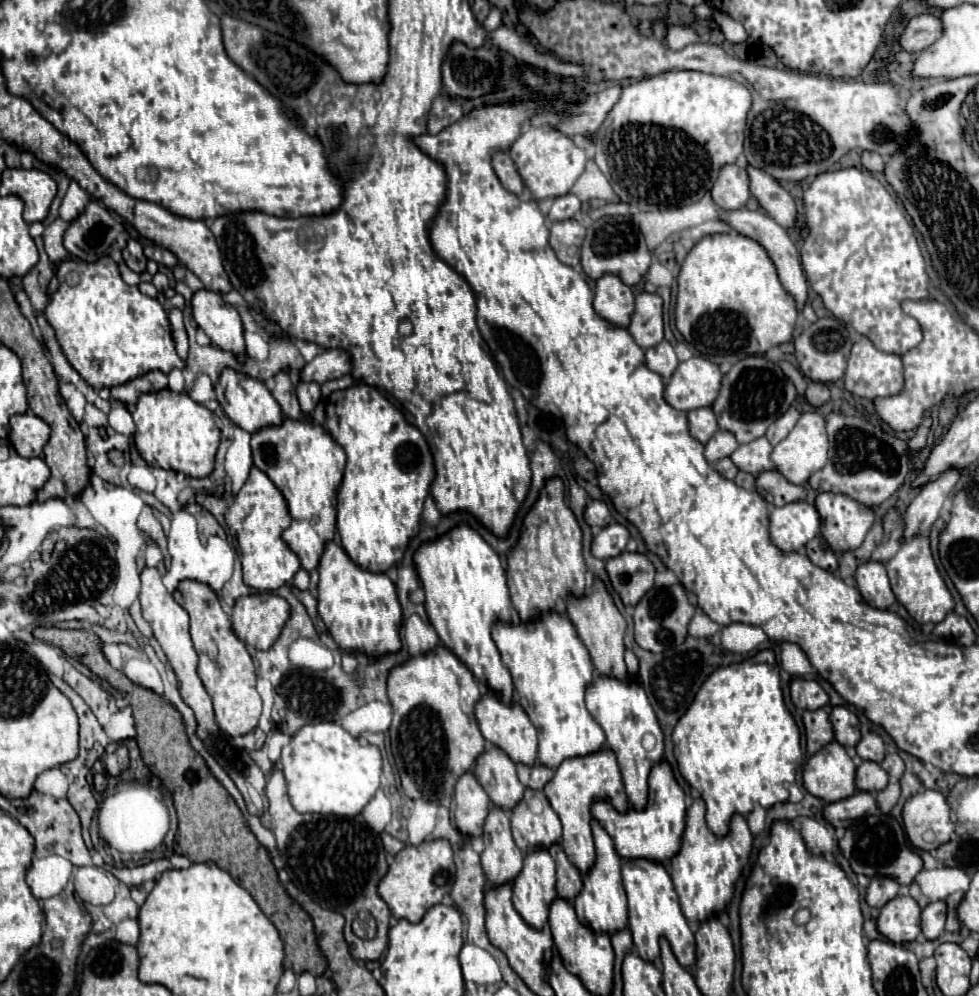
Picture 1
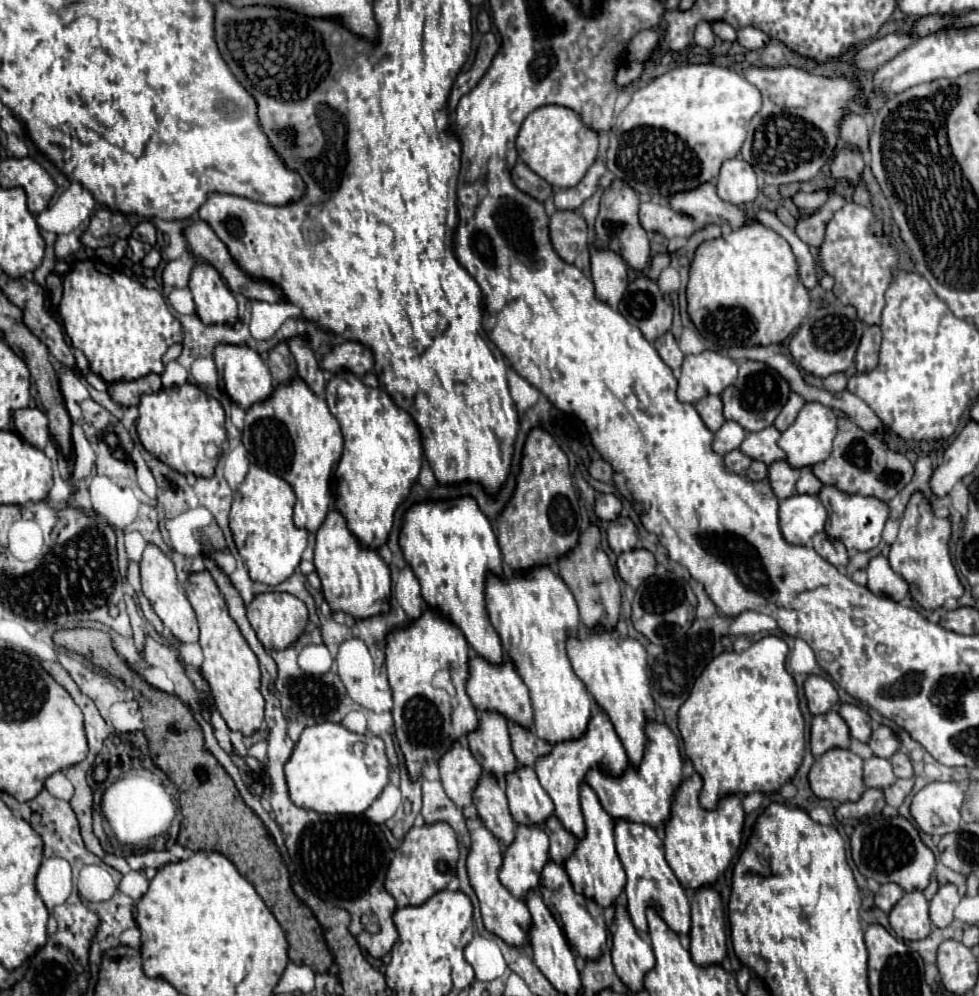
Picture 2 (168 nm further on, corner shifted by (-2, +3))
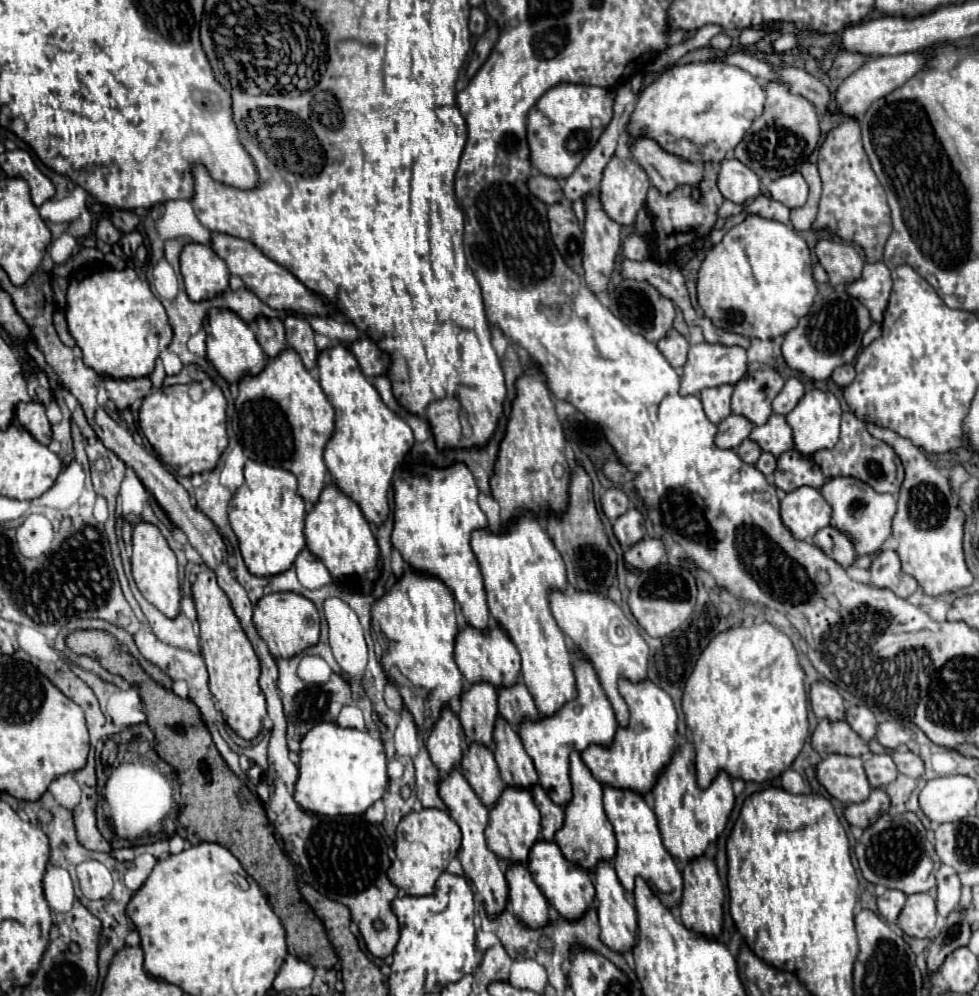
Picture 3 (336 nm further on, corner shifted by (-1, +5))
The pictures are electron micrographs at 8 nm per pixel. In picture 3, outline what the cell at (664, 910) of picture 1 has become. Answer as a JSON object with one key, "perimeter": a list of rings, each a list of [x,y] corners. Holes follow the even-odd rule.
{"perimeter":[[[603,787],[603,803],[605,803],[607,819],[611,821],[617,837],[617,857],[613,859],[613,867],[623,889],[627,893],[633,893],[635,877],[643,877],[667,909],[677,907],[679,899],[683,897],[683,877],[675,859],[665,851],[661,843],[653,809],[647,805],[647,801],[641,795],[611,787]]]}

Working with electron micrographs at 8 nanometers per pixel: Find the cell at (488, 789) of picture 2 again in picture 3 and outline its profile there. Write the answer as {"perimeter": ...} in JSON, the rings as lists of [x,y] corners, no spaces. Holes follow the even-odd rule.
{"perimeter":[[[469,745],[461,761],[461,769],[471,789],[475,791],[475,795],[483,801],[483,805],[487,809],[495,807],[501,793],[505,791],[505,783],[499,777],[499,769],[497,769],[493,751],[489,747]]]}

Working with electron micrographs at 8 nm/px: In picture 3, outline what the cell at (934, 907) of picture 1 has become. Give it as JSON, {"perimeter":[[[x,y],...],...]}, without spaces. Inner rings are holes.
{"perimeter":[[[957,875],[947,877],[945,881],[941,881],[939,885],[939,895],[937,895],[937,913],[941,917],[947,917],[951,911],[957,909],[959,897],[961,897],[961,883]]]}

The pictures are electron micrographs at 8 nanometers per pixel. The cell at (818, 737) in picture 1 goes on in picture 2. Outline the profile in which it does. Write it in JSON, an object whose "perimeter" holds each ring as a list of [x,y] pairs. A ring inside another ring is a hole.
{"perimeter":[[[836,711],[818,715],[818,717],[812,719],[810,747],[812,747],[812,755],[814,757],[820,757],[828,749],[834,749],[834,747],[848,749],[850,741],[852,741],[850,729],[848,729],[844,719]]]}

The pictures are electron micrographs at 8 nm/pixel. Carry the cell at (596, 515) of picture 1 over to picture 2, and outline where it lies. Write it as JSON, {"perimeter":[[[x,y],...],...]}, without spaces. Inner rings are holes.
{"perimeter":[[[602,495],[596,499],[596,515],[602,519],[602,521],[614,521],[618,515],[620,515],[620,509],[622,509],[622,503],[616,495]]]}

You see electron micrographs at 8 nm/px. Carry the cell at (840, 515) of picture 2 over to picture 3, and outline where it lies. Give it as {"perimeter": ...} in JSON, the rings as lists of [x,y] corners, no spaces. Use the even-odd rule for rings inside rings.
{"perimeter":[[[851,477],[829,479],[819,491],[833,509],[831,527],[835,527],[837,531],[841,531],[843,535],[851,539],[857,555],[877,553],[881,543],[891,535],[891,519],[897,511],[897,503],[893,495],[875,493],[871,487],[867,487],[867,483],[859,479],[851,479]]]}

